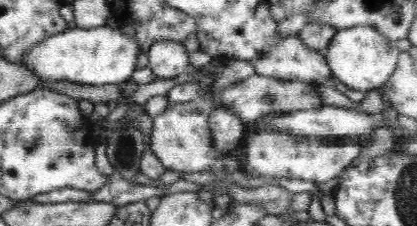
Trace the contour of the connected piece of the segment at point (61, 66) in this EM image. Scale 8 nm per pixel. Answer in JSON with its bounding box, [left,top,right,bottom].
[19,26,140,86]

